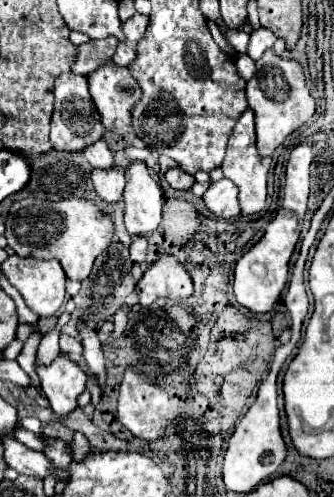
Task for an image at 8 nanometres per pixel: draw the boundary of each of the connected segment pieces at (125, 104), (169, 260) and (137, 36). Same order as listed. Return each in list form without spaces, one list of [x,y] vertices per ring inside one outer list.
[[[107,60],[95,72],[91,72],[89,92],[101,114],[101,124],[111,130],[115,120],[131,122],[131,108],[141,98],[141,88],[127,68]]]
[[[161,256],[149,266],[135,286],[139,306],[149,306],[157,298],[187,298],[193,292],[193,282],[183,264],[173,256]]]
[[[133,14],[133,16],[123,24],[123,34],[125,34],[127,42],[137,44],[137,42],[143,38],[143,34],[145,34],[147,24],[149,24],[149,18],[147,18],[147,16],[143,16],[143,14]]]

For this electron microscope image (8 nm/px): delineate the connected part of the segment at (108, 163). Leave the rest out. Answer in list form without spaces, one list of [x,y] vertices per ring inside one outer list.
[[[97,140],[95,144],[91,144],[89,148],[85,148],[85,158],[89,160],[89,164],[93,168],[113,168],[115,166],[115,160],[113,160],[113,154],[111,150],[107,148],[105,140]]]

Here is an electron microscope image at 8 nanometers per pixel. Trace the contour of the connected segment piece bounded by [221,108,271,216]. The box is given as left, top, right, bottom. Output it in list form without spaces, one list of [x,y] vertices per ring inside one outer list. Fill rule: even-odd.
[[[247,108],[247,112],[239,118],[239,122],[233,128],[233,134],[227,144],[227,154],[221,164],[221,170],[225,178],[235,182],[239,188],[239,204],[243,216],[257,214],[265,206],[265,196],[267,196],[267,172],[271,166],[271,158],[261,158],[255,150],[255,122],[253,122],[253,112]]]

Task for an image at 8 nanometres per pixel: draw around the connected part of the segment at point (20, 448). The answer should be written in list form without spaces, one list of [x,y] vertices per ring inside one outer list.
[[[1,436],[1,442],[3,442],[3,448],[5,448],[5,462],[11,468],[15,468],[19,474],[45,478],[51,464],[43,456],[43,452],[35,452],[35,450],[27,448],[19,440],[15,440],[13,436]]]

